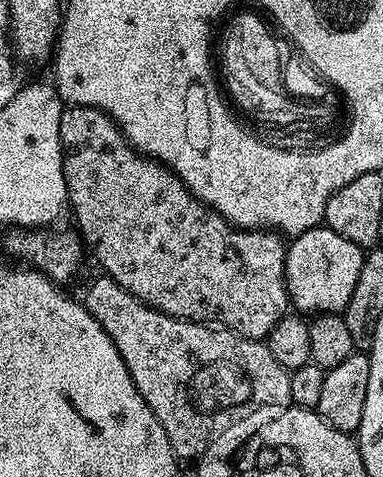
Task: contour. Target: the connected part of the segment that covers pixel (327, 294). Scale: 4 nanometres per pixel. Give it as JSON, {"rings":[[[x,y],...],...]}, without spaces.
{"rings":[[[318,226],[292,237],[285,249],[285,285],[292,307],[301,314],[344,313],[347,302],[351,302],[351,294],[355,291],[355,282],[359,282],[359,270],[364,261],[365,252],[359,245],[347,242],[343,234],[335,234],[335,230],[330,228]]]}

